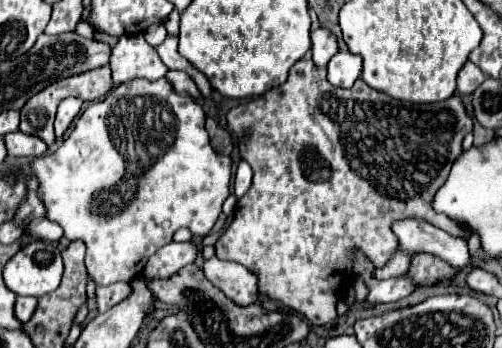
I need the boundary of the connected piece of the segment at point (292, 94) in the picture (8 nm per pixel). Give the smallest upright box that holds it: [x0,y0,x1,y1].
[216,58,474,324]

